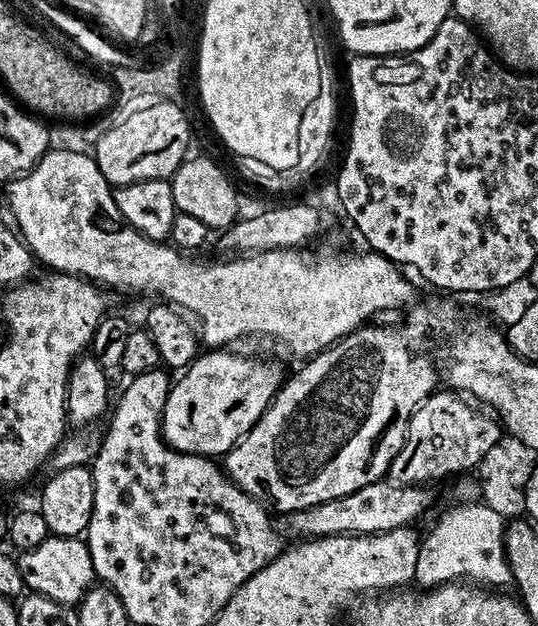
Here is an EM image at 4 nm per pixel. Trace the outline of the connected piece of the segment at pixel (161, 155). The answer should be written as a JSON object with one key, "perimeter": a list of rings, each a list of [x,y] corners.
{"perimeter":[[[156,99],[145,109],[136,109],[125,121],[108,129],[96,141],[94,156],[109,185],[119,187],[146,179],[168,179],[186,159],[188,117],[172,99]]]}

